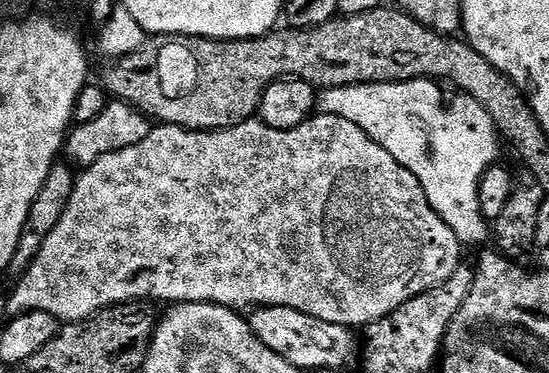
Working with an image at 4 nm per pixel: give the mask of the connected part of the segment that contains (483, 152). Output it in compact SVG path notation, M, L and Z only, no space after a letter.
M406 80L396 84L350 84L349 86L324 88L318 93L317 108L320 113L328 112L334 116L349 118L349 122L357 122L357 126L361 126L361 130L365 130L365 134L369 134L369 138L373 138L373 142L377 142L377 146L385 146L385 150L389 150L389 154L393 154L393 158L397 158L397 162L401 162L401 166L405 166L405 170L409 170L413 174L413 178L417 178L417 182L421 182L421 186L425 190L425 198L429 198L429 206L433 206L433 210L437 210L437 214L443 219L445 226L449 226L449 230L453 230L453 234L457 234L460 245L483 244L486 240L489 240L489 221L481 214L479 179L483 177L487 168L500 159L499 144L501 145L501 137L495 127L493 118L489 118L485 106L481 106L481 102L477 102L473 97L466 94L450 96L449 93L443 92L443 88L442 83L434 80Z

